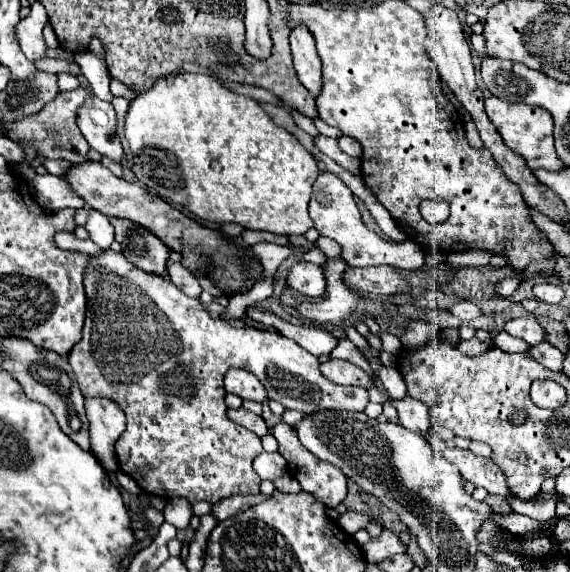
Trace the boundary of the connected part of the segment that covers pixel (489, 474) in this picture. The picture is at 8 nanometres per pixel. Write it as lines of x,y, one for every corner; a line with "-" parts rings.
430,430
424,436
436,450
436,454
442,454
442,458
458,466
464,480
470,480
478,488
486,488
490,494
498,494
502,498
512,496
512,492
508,490
508,482
504,480
504,474
500,474
500,468
490,458
478,458
470,450
450,448
434,430

